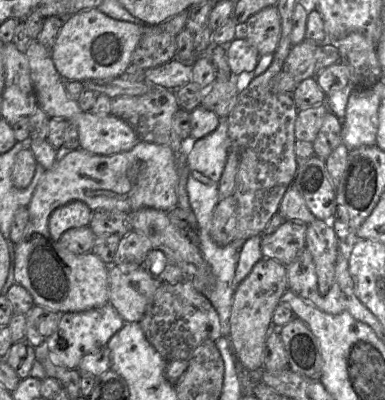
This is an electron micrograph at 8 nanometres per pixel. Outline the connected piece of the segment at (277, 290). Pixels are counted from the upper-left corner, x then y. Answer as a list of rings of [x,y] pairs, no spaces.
[[[264,256],[235,288],[230,317],[230,339],[237,358],[250,371],[263,367],[264,343],[272,326],[273,312],[287,289],[286,266],[273,258]]]

